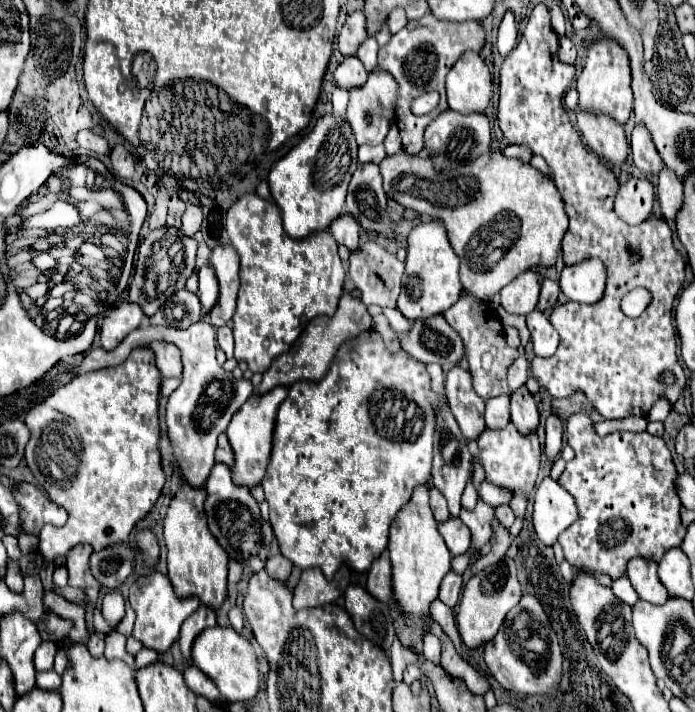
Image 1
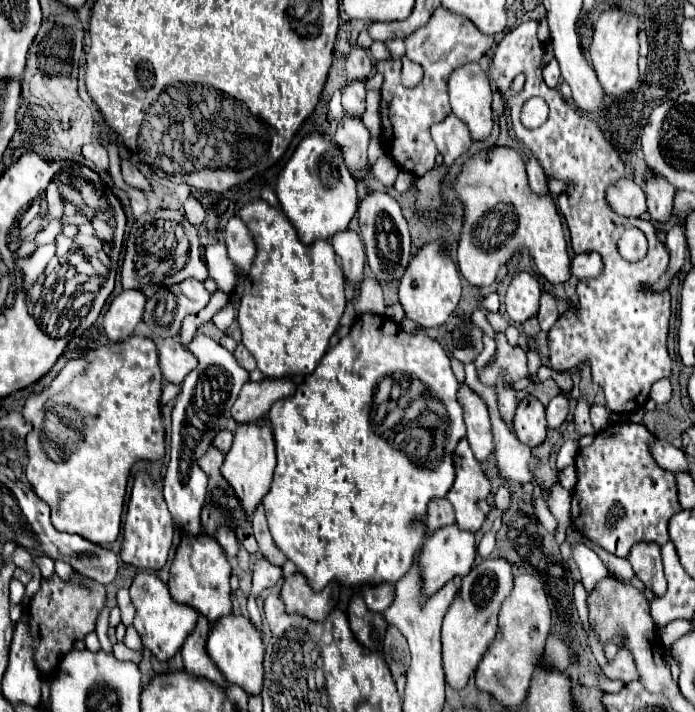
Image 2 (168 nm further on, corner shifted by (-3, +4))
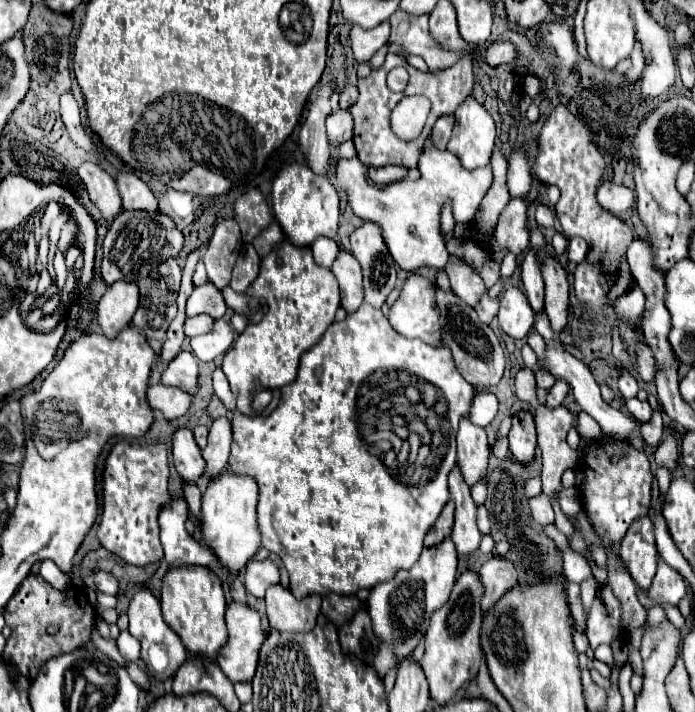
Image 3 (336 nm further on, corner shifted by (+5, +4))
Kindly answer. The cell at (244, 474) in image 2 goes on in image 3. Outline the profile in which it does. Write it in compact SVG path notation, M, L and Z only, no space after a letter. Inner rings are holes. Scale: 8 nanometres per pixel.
M224 472L208 480L206 492L202 496L200 530L206 544L214 550L218 560L228 568L228 572L242 570L250 558L260 548L260 536L256 526L256 504L258 504L258 482L254 476L242 476L234 472Z

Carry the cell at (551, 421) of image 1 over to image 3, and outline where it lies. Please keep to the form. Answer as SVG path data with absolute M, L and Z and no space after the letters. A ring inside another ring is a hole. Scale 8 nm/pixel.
M556 380L556 384L548 390L548 398L546 398L546 406L548 408L558 408L562 404L562 400L566 398L570 386L566 380Z

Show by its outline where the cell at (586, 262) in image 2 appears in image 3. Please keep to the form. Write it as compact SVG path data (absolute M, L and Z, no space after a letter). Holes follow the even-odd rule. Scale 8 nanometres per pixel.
M570 240L568 242L568 260L574 262L574 264L580 264L584 258L586 258L586 252L588 252L588 244L584 240Z

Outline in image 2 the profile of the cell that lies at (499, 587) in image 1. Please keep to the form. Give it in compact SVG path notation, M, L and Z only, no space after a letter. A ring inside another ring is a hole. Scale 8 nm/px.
M486 558L462 578L460 598L454 600L442 622L442 668L446 684L462 690L498 632L498 612L512 592L512 566L504 558Z

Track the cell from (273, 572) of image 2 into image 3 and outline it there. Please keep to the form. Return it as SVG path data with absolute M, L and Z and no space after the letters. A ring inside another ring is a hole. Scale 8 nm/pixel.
M250 560L246 566L246 590L254 594L256 598L264 598L264 592L270 584L280 582L280 572L278 566L272 560L264 562L254 562Z

